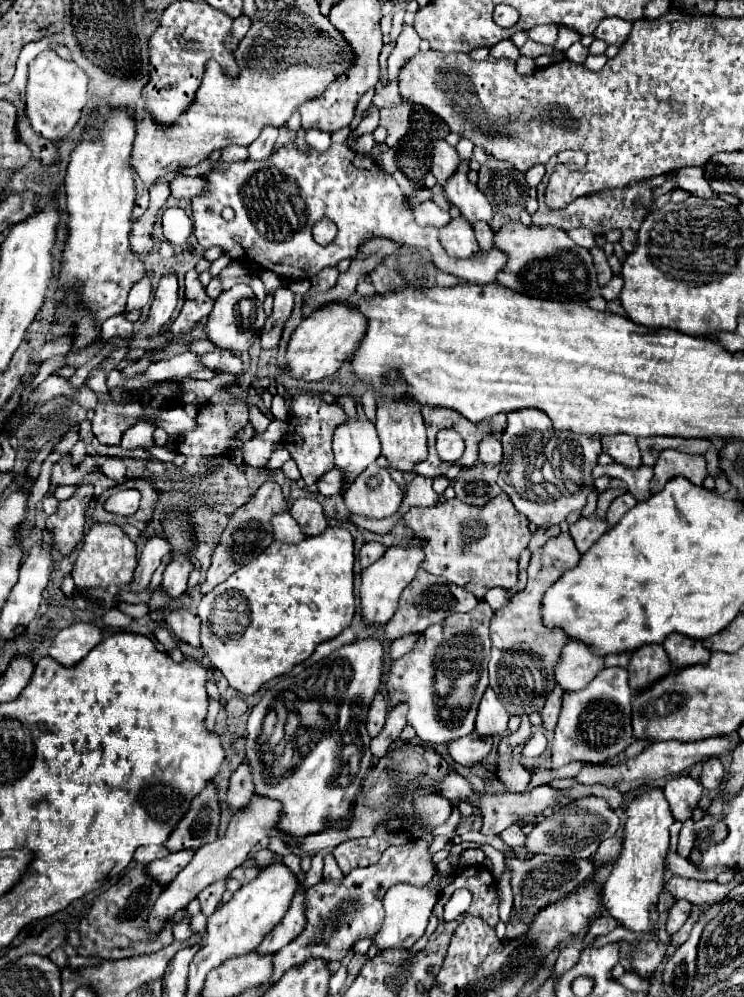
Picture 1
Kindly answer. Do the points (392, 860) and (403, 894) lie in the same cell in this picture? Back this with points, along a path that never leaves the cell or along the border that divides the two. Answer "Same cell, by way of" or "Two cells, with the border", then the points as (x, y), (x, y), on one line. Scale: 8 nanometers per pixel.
Two cells, with the border (381, 927), (384, 919), (382, 900), (385, 893), (393, 885), (396, 885), (398, 882), (410, 883), (417, 887), (429, 884)

